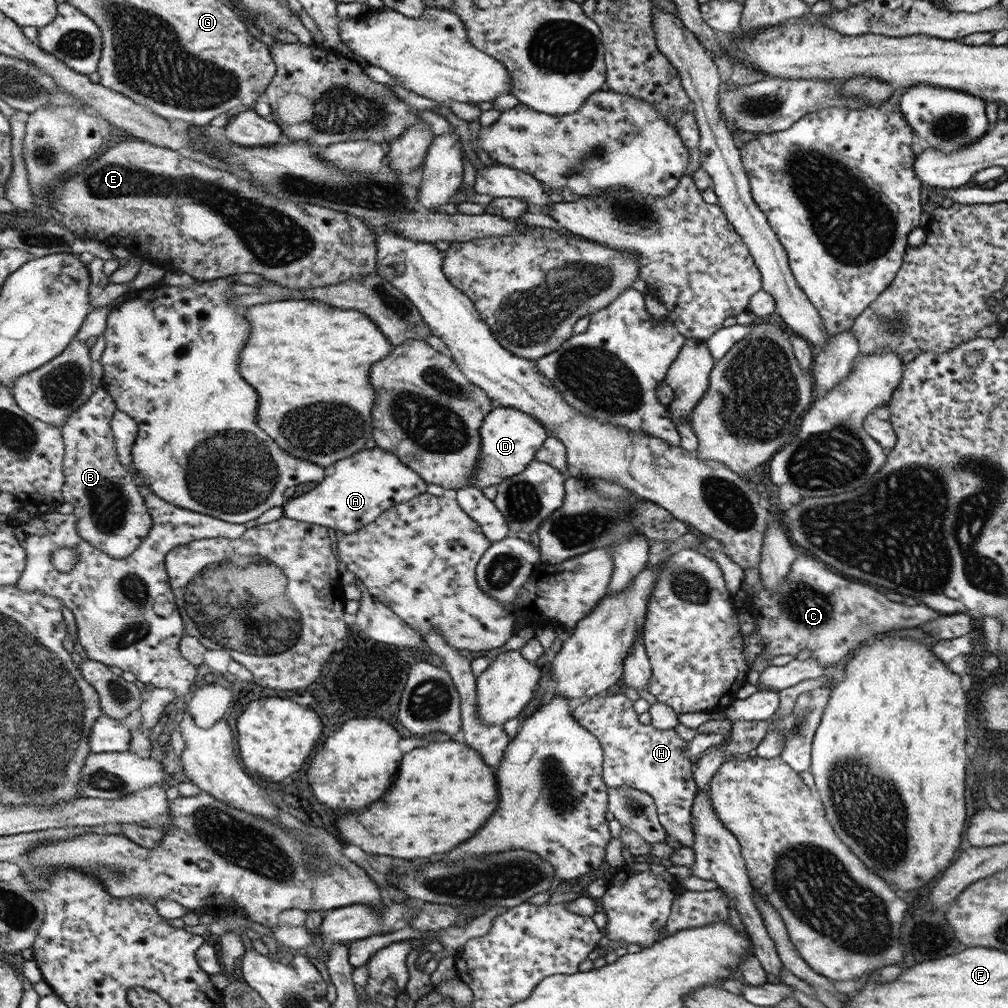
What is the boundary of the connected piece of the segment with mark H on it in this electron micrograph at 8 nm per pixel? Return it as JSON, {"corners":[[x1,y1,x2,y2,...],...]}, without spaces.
{"corners":[[626,695,596,696,590,701,574,708,573,718,578,724,588,729,594,736,601,740,604,748,604,779,610,787,630,787,642,790,652,796,657,806,657,813,665,833,681,842,684,847,692,847,696,842,694,835,694,814,692,812,692,800,696,794,696,782,692,776,692,764,685,748,688,735,678,729,658,730,654,726,646,726,638,722,638,714,634,712,633,701]]}

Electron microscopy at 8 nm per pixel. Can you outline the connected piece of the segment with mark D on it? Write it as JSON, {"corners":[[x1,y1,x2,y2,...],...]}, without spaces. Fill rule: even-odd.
{"corners":[[494,406,481,424,481,458,477,464,477,474,466,487,474,485,480,490,497,485,504,479,520,475,537,456,537,452,549,438,547,428,530,413,517,408]]}

